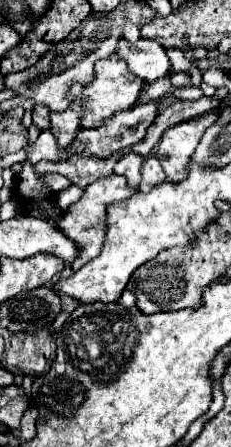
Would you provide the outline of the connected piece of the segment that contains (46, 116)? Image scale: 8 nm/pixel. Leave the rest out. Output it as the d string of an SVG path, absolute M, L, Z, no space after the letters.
M34 107L32 113L32 121L38 129L50 129L50 111L46 111L46 107Z

